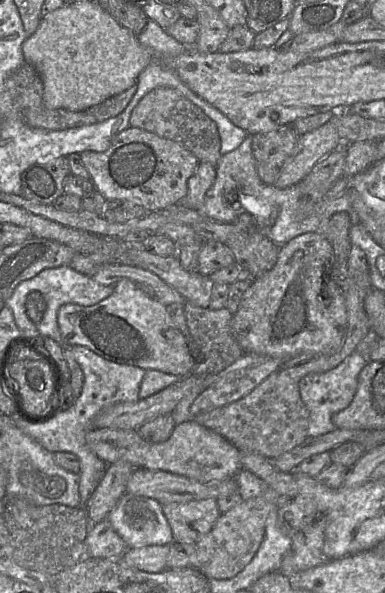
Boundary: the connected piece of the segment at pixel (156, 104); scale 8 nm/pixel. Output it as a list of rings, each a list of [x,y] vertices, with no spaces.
[[[159,87],[144,95],[130,115],[129,126],[180,143],[191,151],[199,162],[218,165],[221,142],[216,123],[176,89]]]

